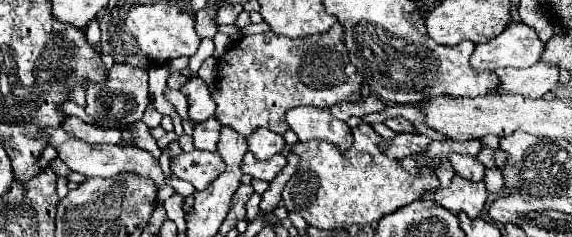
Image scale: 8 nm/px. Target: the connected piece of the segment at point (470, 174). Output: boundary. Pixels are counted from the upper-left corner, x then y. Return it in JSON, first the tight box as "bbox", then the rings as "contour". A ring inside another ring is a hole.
{"bbox":[450,154,484,180],"contour":[[[450,154],[450,164],[452,168],[470,180],[482,180],[484,178],[484,164],[476,156],[462,156],[462,154]]]}

